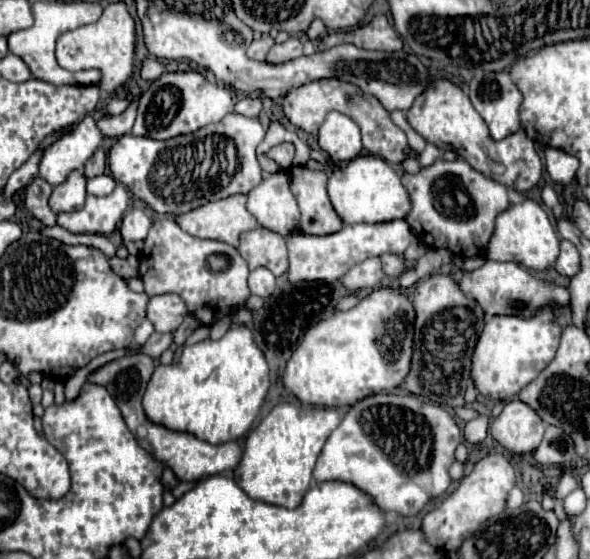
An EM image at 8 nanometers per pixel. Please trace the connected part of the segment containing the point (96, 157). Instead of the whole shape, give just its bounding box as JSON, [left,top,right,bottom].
[83,150,105,178]

